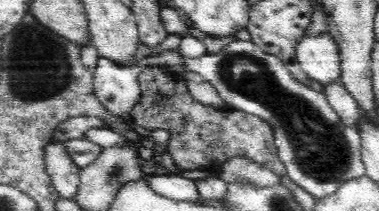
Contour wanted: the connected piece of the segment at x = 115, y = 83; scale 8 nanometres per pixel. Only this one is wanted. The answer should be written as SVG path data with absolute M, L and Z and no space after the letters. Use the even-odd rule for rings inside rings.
M178 49L164 50L161 53L148 56L138 60L135 65L118 66L108 59L97 58L93 72L94 75L94 93L101 104L114 115L121 117L127 125L132 125L131 111L137 105L137 101L141 99L141 89L138 83L138 77L146 71L148 67L167 66L169 71L177 74L184 74L186 71L183 67L183 59L185 59Z

